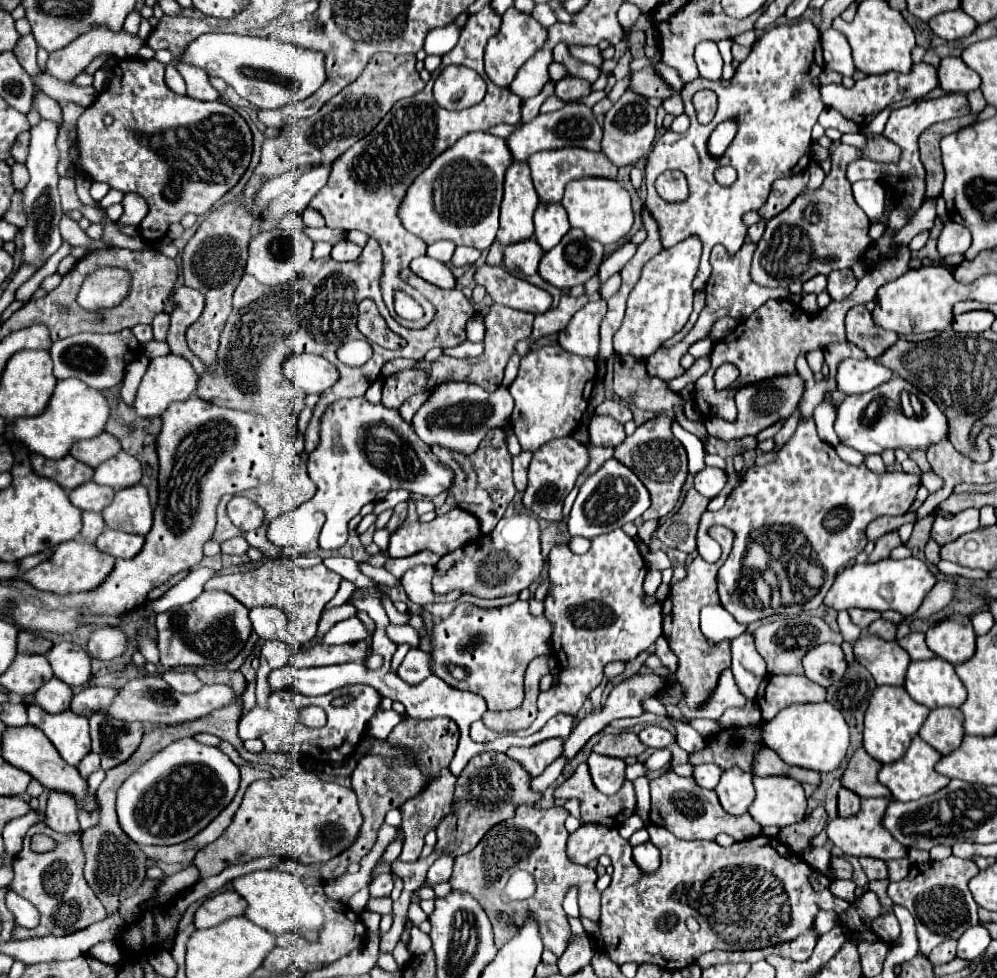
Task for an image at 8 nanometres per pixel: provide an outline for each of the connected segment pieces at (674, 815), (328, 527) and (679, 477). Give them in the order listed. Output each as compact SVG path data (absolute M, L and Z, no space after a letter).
M673 770L651 780L651 822L659 824L659 816L661 824L683 840L715 840L719 832L731 834L737 840L737 816L723 810L715 790L699 788L695 778L677 776Z
M367 398L335 400L327 408L321 416L319 444L307 458L307 472L317 492L311 500L289 512L325 512L327 522L319 536L323 550L339 550L347 542L349 520L367 502L379 502L397 488L431 498L445 492L453 480L453 470L441 464L431 448L415 436L411 422L405 422L399 410L387 408L381 402L371 404Z
M665 414L655 416L653 420L647 420L641 424L631 436L615 448L613 458L625 464L635 476L645 484L645 488L651 494L651 506L643 512L643 520L661 520L665 518L677 504L683 484L687 480L687 452L683 444L671 434L671 418Z

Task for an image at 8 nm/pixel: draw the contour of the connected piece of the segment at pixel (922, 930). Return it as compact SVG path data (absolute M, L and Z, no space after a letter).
M949 856L941 862L929 860L917 866L911 866L911 872L899 880L889 884L889 896L893 902L903 904L911 916L915 916L915 930L919 936L921 954L929 954L937 944L959 938L967 928L975 926L977 920L977 904L967 888L967 882L979 872L973 860L963 860L957 856Z

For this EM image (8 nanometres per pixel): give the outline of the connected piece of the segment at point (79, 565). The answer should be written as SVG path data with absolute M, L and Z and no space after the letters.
M67 540L67 542L51 548L49 560L43 560L33 570L21 574L21 578L39 590L51 590L57 594L83 592L83 590L97 588L103 582L103 578L113 570L113 564L115 564L115 558L99 552L95 548L95 544L87 544L81 540Z

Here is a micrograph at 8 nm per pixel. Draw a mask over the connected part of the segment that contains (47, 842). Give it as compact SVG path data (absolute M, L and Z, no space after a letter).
M41 834L35 835L31 841L32 850L38 853L52 850L55 845L56 843L53 839Z

